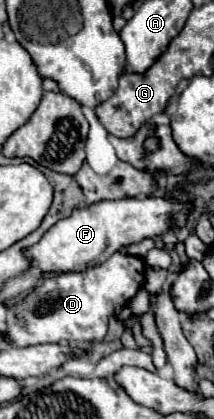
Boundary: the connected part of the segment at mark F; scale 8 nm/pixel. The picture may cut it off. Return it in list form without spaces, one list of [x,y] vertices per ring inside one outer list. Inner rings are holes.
[[[127,197],[115,201],[97,201],[85,209],[75,209],[71,217],[59,219],[35,245],[23,249],[31,267],[43,273],[73,273],[107,261],[115,251],[139,243],[147,237],[163,235],[169,227],[183,225],[191,205],[159,197]]]

